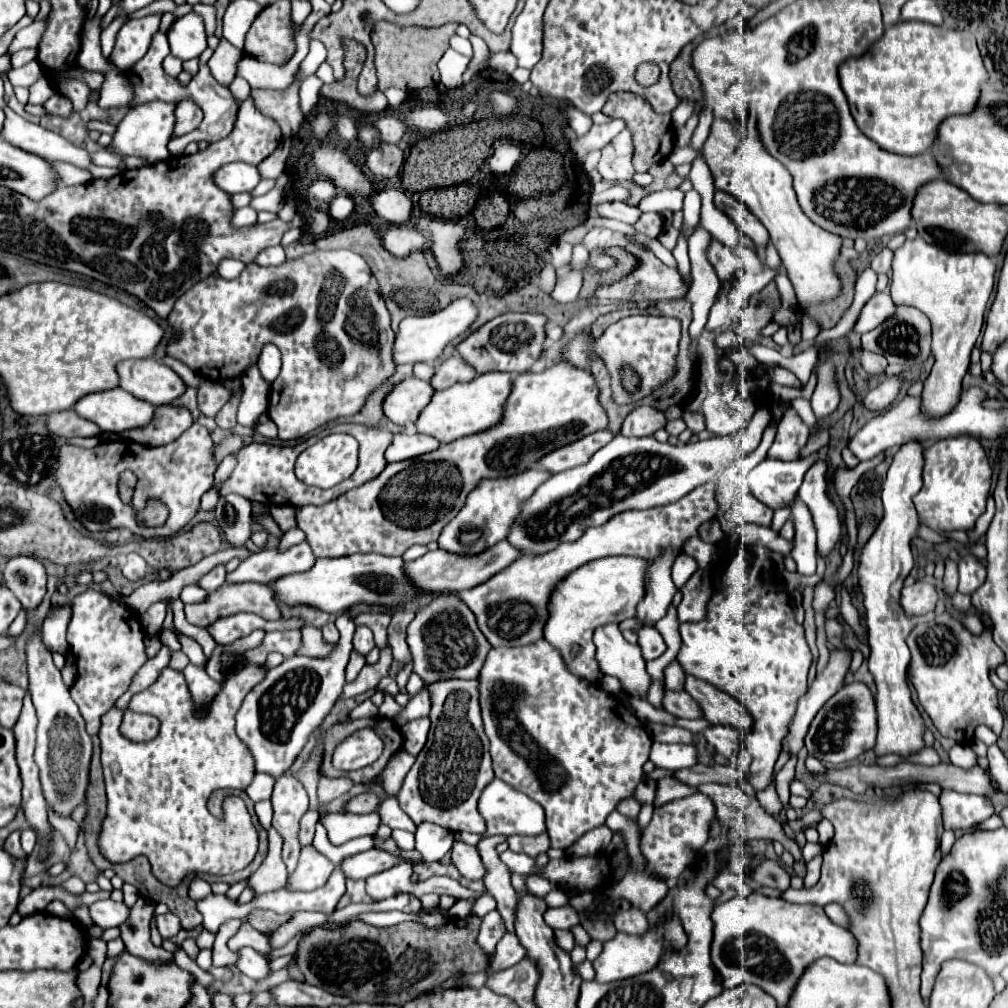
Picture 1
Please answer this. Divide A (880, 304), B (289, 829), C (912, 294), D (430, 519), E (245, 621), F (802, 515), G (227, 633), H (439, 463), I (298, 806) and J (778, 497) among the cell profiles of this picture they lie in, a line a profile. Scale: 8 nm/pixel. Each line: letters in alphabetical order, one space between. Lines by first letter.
A
B I
C
D H
E G
F
J

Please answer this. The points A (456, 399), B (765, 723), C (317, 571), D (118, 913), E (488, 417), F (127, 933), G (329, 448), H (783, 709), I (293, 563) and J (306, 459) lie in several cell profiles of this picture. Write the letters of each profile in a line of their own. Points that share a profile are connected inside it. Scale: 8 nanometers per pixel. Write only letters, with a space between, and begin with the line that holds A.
A E
B H
C
D
F
G J
I

